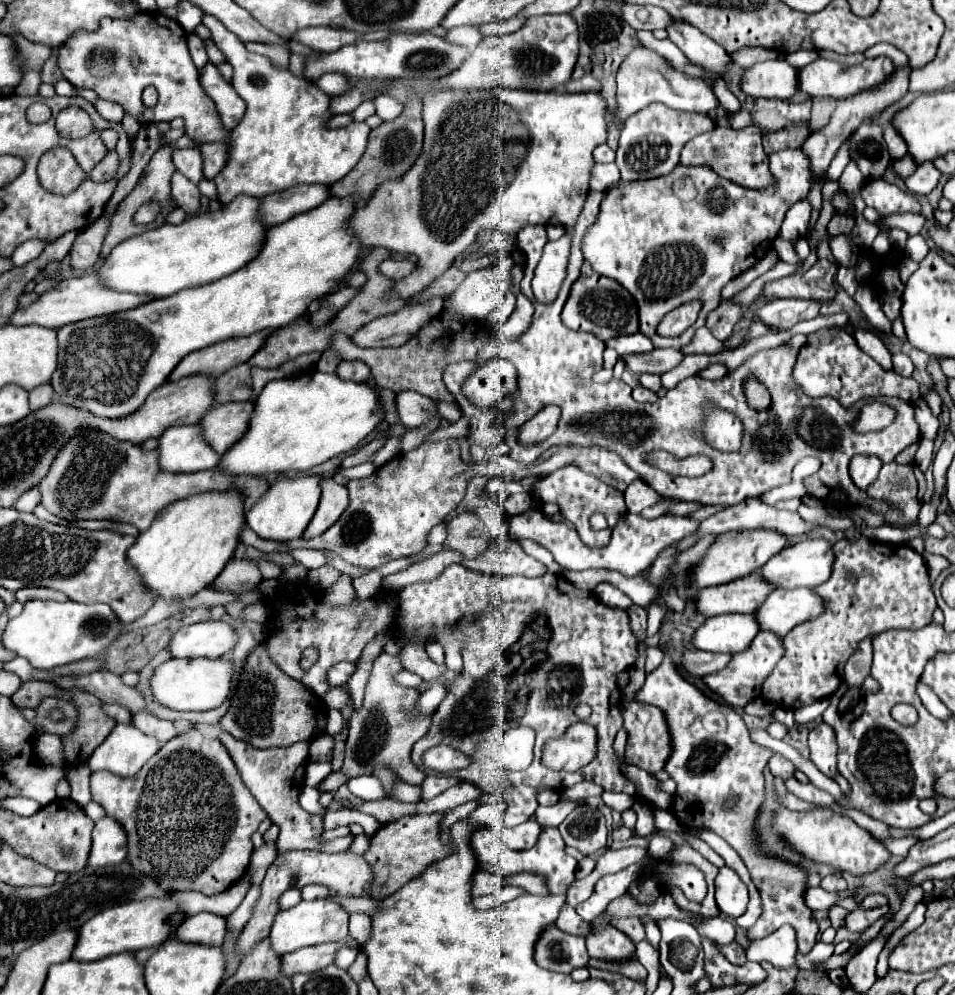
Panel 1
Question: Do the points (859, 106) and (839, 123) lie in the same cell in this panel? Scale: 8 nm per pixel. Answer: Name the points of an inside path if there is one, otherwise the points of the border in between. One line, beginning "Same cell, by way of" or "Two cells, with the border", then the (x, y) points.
Same cell, by way of (846, 111)

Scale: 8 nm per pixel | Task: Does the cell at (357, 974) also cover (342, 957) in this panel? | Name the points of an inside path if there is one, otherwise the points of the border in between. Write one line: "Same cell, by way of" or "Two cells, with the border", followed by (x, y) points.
Two cells, with the border (348, 970), (354, 964), (354, 961), (356, 960), (356, 957), (358, 956), (360, 949)

